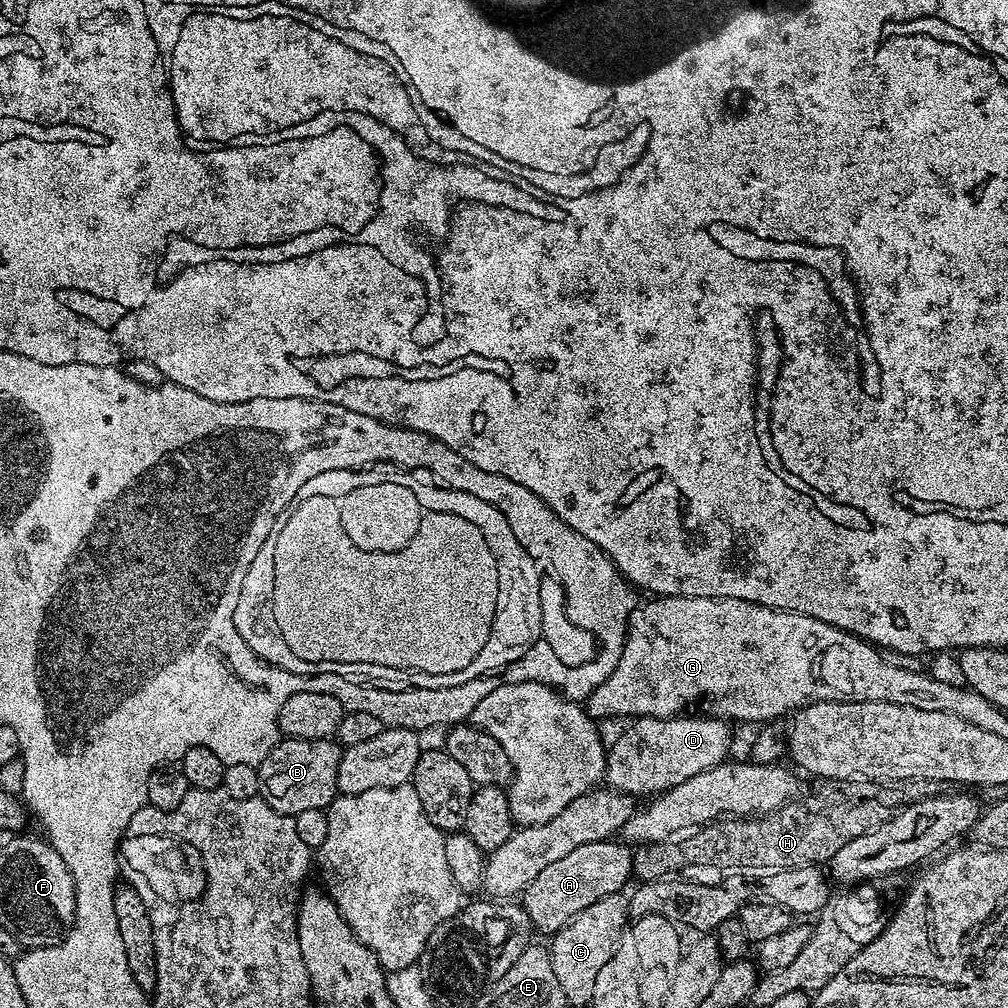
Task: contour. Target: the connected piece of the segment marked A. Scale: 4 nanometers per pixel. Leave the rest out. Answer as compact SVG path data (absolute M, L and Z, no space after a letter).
M619 839L599 840L586 842L586 846L578 846L578 850L570 850L559 862L546 866L522 894L522 906L533 929L537 933L561 932L586 906L594 906L598 898L623 893L624 883L633 879L632 853L633 849Z

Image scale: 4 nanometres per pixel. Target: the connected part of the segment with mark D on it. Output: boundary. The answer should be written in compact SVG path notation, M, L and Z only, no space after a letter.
M696 714L668 716L665 720L654 716L633 719L629 723L632 725L607 749L604 761L604 780L607 787L615 788L617 792L626 792L633 798L652 798L659 793L670 791L674 786L682 786L686 778L694 778L694 774L702 774L702 770L710 770L725 763L729 759L728 747L732 744L729 721L711 714L692 715Z

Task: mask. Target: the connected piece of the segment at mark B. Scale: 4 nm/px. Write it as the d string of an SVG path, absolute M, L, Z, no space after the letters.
M281 739L270 750L268 757L258 765L260 796L274 810L287 816L302 814L302 810L327 809L336 799L338 789L338 762L341 745L335 739L293 740Z

